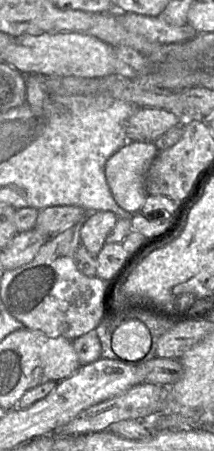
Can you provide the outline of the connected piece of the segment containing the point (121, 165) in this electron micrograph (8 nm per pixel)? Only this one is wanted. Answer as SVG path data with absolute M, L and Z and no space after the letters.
M127 142L107 160L107 184L114 200L125 211L140 212L147 197L145 178L158 153L153 142Z

